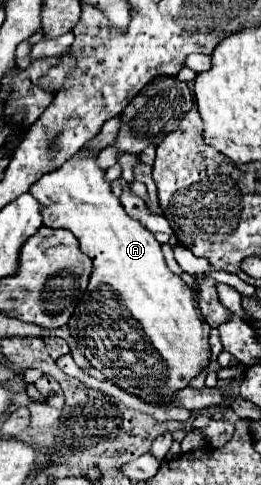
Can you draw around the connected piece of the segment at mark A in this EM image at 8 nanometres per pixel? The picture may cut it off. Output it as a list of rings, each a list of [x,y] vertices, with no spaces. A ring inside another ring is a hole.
[[[86,147],[54,173],[42,175],[30,187],[30,193],[40,203],[44,225],[72,231],[80,243],[80,249],[94,263],[88,289],[68,321],[70,335],[78,341],[84,357],[94,369],[98,369],[122,391],[136,395],[150,405],[172,405],[172,397],[180,389],[188,387],[188,383],[208,367],[212,355],[208,343],[210,325],[200,313],[196,291],[168,269],[160,243],[154,239],[154,235],[142,223],[126,215],[118,197],[114,197],[110,191],[110,183],[104,179],[104,171],[96,165],[96,155]],[[146,351],[148,365],[136,365],[136,361],[142,359]]]

